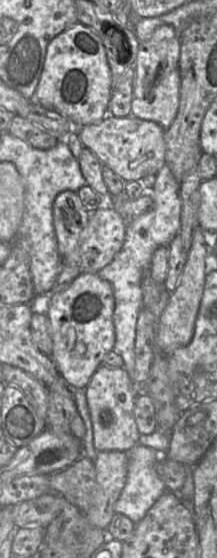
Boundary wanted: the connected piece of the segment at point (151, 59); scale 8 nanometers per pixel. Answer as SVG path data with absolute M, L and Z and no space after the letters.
M171 25L157 27L151 38L140 43L134 63L135 77L131 116L150 120L167 129L175 119L180 94L180 37Z

